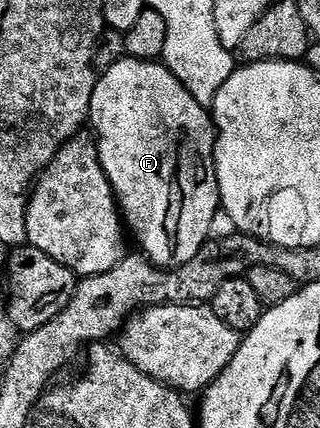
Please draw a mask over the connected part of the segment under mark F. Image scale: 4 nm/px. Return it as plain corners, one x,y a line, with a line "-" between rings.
127,56
124,60
114,63
114,67
105,69
99,74
92,96
90,125
91,128
96,128
96,133
94,132
96,149
100,153
100,162
106,171
106,179
112,184
123,224
131,236
132,233
136,236
136,241
140,244
138,246
139,252
148,260
153,261
159,269
177,269
190,263
190,259
194,259
194,255
198,255
204,242
209,240
210,223
213,221
214,215
221,212
222,209
220,188
216,178
216,135
211,112
205,106
200,105
198,99
194,99
194,95
190,95
190,91
186,91
186,87
182,87
182,83
178,83
176,76
163,63
160,61
136,61
133,57

